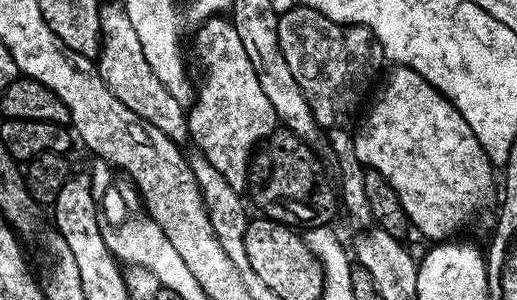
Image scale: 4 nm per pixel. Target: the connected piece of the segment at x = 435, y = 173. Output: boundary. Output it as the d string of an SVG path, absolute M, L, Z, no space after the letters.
M399 66L391 69L388 81L360 129L355 129L352 141L354 154L358 154L365 169L382 174L398 194L408 215L408 223L425 236L428 242L444 242L455 232L460 232L476 216L476 211L492 196L492 171L494 165L478 142L474 130L458 114L458 110L426 78L414 70Z

